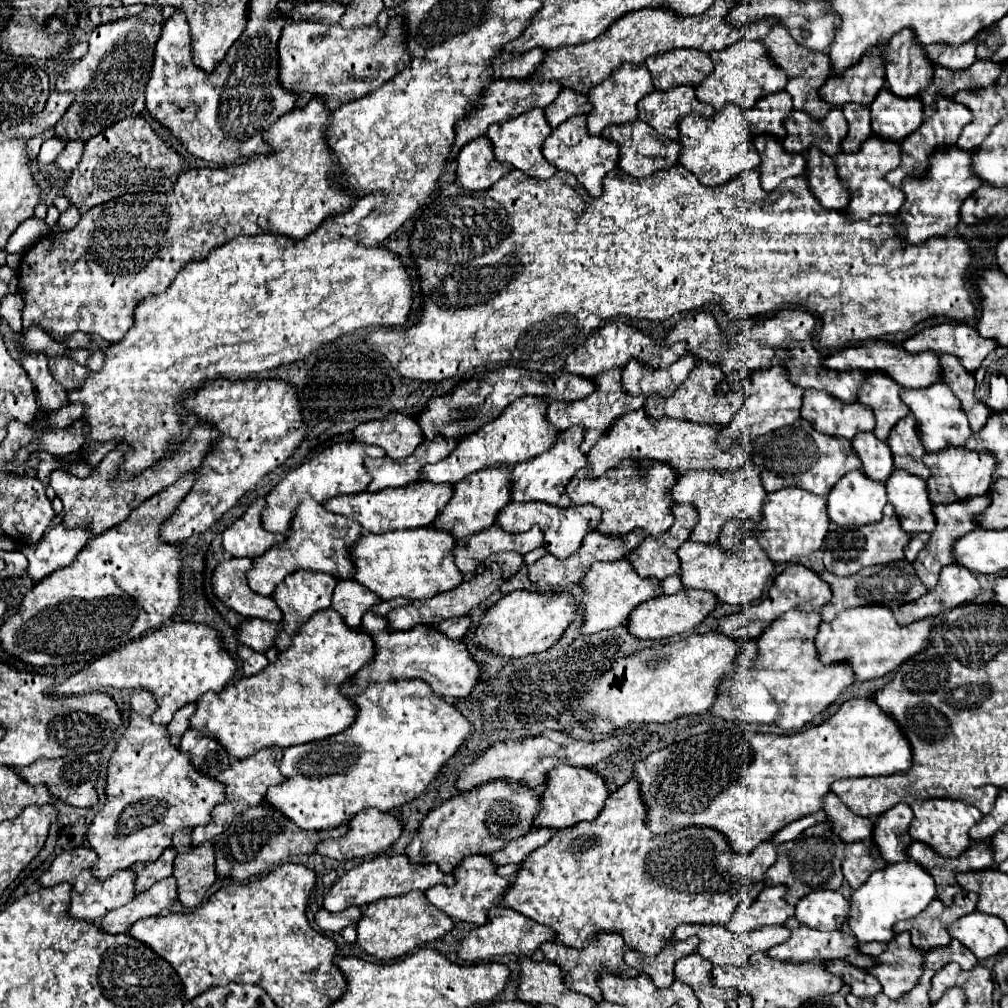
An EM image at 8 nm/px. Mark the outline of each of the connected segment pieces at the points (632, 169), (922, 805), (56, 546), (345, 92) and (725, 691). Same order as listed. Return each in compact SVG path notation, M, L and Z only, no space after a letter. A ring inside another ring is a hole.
M636 120L636 122L628 122L626 126L608 126L604 132L602 132L602 138L606 140L612 140L618 144L618 154L620 154L620 160L618 160L618 168L634 178L646 178L658 170L664 170L664 168L670 168L678 162L678 142L676 140L668 140L668 138L662 138L656 134L654 128L646 126L642 120Z
M918 800L910 804L914 812L914 820L910 824L912 840L928 844L942 858L958 858L970 846L968 830L982 818L982 814L974 806L966 806L954 800Z
M56 526L44 534L38 544L24 546L24 556L28 558L28 576L38 582L46 578L52 570L70 566L76 554L88 542L90 532L86 528L66 530L64 526Z
M318 22L306 24L286 24L282 36L278 40L278 82L292 94L312 94L316 98L324 98L330 110L338 108L342 102L364 98L370 90L376 90L402 68L408 66L408 50L406 36L402 34L402 22L392 22L386 32L378 30L378 26L362 26L362 30L342 30L340 24L322 26Z
M790 610L776 618L758 638L758 654L750 666L740 654L728 682L720 684L720 692L710 708L710 714L742 724L776 724L786 732L798 732L806 722L830 706L846 686L854 682L850 666L822 666L814 648L814 634L820 624L820 614L798 614Z

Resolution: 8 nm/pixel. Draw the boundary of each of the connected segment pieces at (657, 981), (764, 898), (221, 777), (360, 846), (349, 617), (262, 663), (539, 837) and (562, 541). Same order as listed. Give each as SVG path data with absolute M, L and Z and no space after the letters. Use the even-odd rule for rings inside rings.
M688 938L684 942L668 942L660 954L656 956L642 956L634 950L624 952L624 962L638 972L650 976L656 988L668 988L674 982L674 964L678 958L692 954L698 946L698 938Z
M772 886L758 894L754 904L738 906L732 920L726 924L726 930L734 934L752 932L762 926L778 926L794 916L794 906L784 902L786 886Z
M262 748L258 750L256 754L252 754L250 758L244 758L244 760L238 760L234 762L228 770L224 770L222 774L218 774L218 782L222 782L226 786L226 798L222 804L218 804L214 810L212 810L212 820L210 824L206 826L198 826L198 828L192 828L192 840L190 840L190 846L198 846L218 834L222 834L222 830L226 830L226 826L230 826L230 818L234 818L234 814L250 808L250 806L258 806L260 800L264 798L266 790L270 786L276 786L278 782L282 782L282 774L278 770L278 762L282 758L282 748Z
M362 810L360 814L356 814L350 822L348 822L348 832L342 838L326 838L322 842L318 842L316 852L334 860L352 860L352 858L366 858L366 856L374 856L384 852L386 848L390 848L396 838L402 834L402 822L398 822L398 818L394 818L388 812L380 812L380 810Z
M338 580L338 586L332 596L332 608L342 616L348 628L358 630L362 616L368 612L370 606L378 604L380 598L370 594L364 586L358 586L354 580Z
M240 644L238 646L238 656L242 660L242 674L244 676L252 676L252 674L258 674L260 670L264 670L268 666L268 660L262 652L256 652L256 650L250 650L248 646Z
M540 828L540 830L536 830L536 832L524 834L524 836L520 836L520 838L510 840L502 850L490 854L490 858L492 858L492 862L494 862L496 866L520 864L520 862L524 860L524 856L528 856L532 850L544 846L544 844L550 840L552 834L554 834L554 832L552 832L550 828Z
M510 502L498 514L496 524L502 530L508 530L510 534L526 532L534 524L538 524L540 530L544 532L544 548L548 550L548 554L564 560L564 558L572 556L580 548L584 536L588 532L592 532L598 526L600 520L602 520L602 510L598 510L596 506L578 506L578 508L568 506L566 510L558 510L556 506L546 506L544 502L538 502L538 504L536 502L526 502L526 504L524 502L522 504L520 502Z

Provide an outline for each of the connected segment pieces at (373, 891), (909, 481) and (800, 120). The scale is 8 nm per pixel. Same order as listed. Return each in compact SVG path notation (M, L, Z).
M404 854L400 856L376 856L356 868L352 868L350 872L346 872L344 876L340 876L336 880L336 884L330 888L330 892L324 898L324 908L328 912L338 912L344 910L348 906L366 906L372 904L380 898L390 898L390 896L398 896L398 894L406 894L410 890L428 890L436 884L444 884L444 886L454 886L454 876L452 874L442 874L438 870L438 866L434 864L410 864L408 858Z
M894 470L886 480L886 492L904 532L914 534L934 530L932 504L922 478L906 474L906 470Z
M838 106L832 108L822 122L814 122L808 114L792 110L786 120L786 132L788 134L782 146L790 154L802 154L810 146L816 146L824 154L836 156L840 152L842 140L848 134L848 124Z

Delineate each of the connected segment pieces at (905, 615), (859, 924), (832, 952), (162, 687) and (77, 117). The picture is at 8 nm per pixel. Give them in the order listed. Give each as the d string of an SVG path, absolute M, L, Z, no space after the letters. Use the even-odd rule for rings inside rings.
M950 564L942 568L938 578L938 586L926 592L922 598L914 602L902 604L894 610L894 618L898 624L910 624L922 618L938 616L940 612L952 610L964 602L970 602L980 592L980 584L970 570L958 564Z
M904 860L888 864L886 868L870 874L870 878L852 892L848 926L858 942L888 942L890 938L894 938L892 926L898 920L908 920L920 914L934 900L934 896L934 880L916 862Z
M796 920L786 922L790 928L790 938L774 948L768 950L770 958L776 960L814 960L814 962L826 962L826 960L844 960L856 968L870 966L870 958L860 954L856 950L854 938L850 938L842 930L834 932L820 932L810 930L808 926L798 924Z
M176 622L170 626L162 626L158 630L146 632L138 640L132 640L130 644L124 644L122 648L98 658L96 662L86 666L82 672L78 672L70 680L66 680L66 684L62 684L62 692L64 694L86 694L86 692L94 692L104 686L110 686L116 690L124 690L124 688L140 690L142 688L142 690L152 692L156 698L156 704L158 704L156 712L152 714L152 722L170 724L174 712L186 704L196 702L198 696L206 694L208 690L222 692L222 688L232 680L234 672L236 672L236 662L222 648L222 642L220 642L218 634L214 634L214 630L210 630L208 626L194 626L192 622Z
M146 6L138 16L130 16L130 18L118 20L118 22L108 22L106 26L98 26L98 30L94 30L94 34L90 34L88 52L80 60L76 60L72 66L68 66L56 80L56 90L72 92L74 104L78 104L82 110L82 112L66 112L58 120L58 124L54 126L56 138L66 140L66 142L72 142L72 140L86 142L88 138L100 134L102 130L110 128L112 124L144 112L144 90L146 90L146 82L150 80L150 62L154 58L154 44L158 42L162 24L164 24L164 20L160 18L160 8Z

